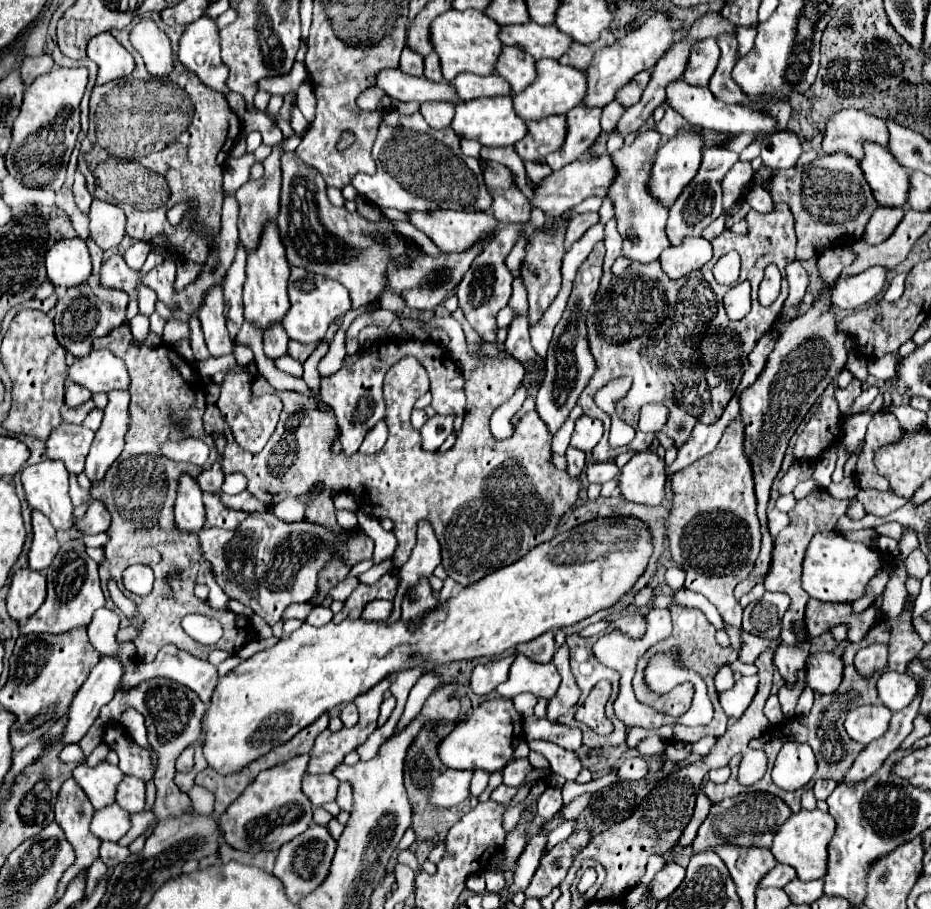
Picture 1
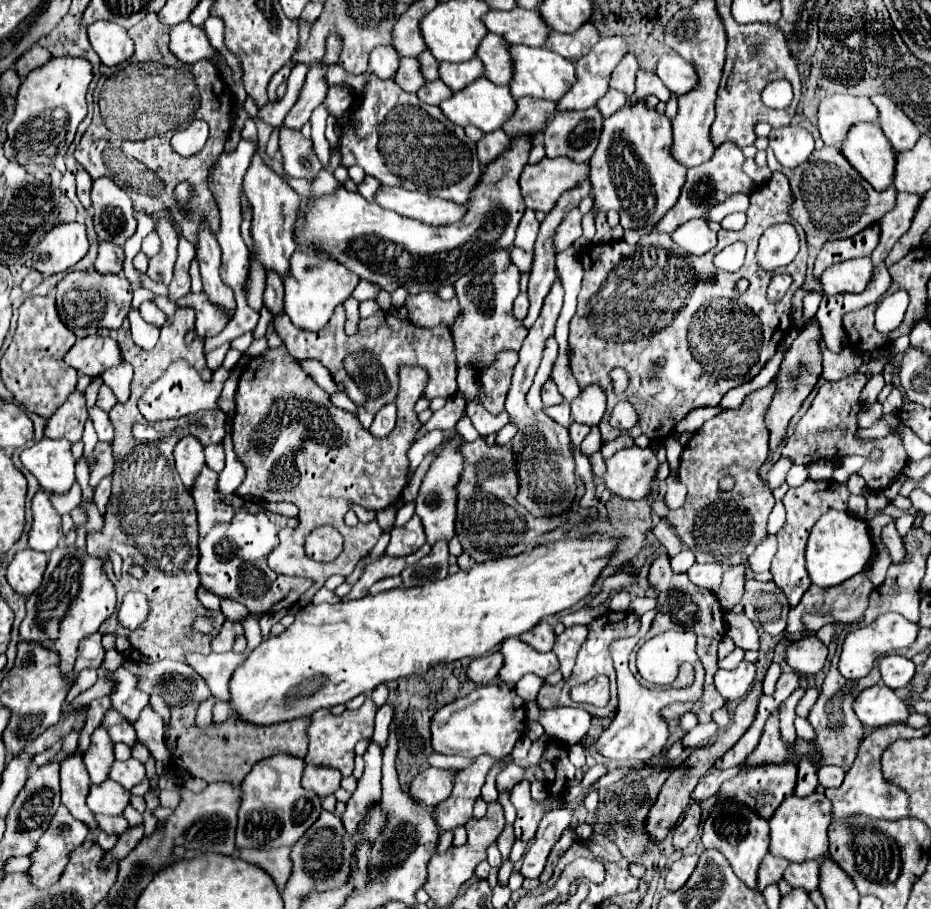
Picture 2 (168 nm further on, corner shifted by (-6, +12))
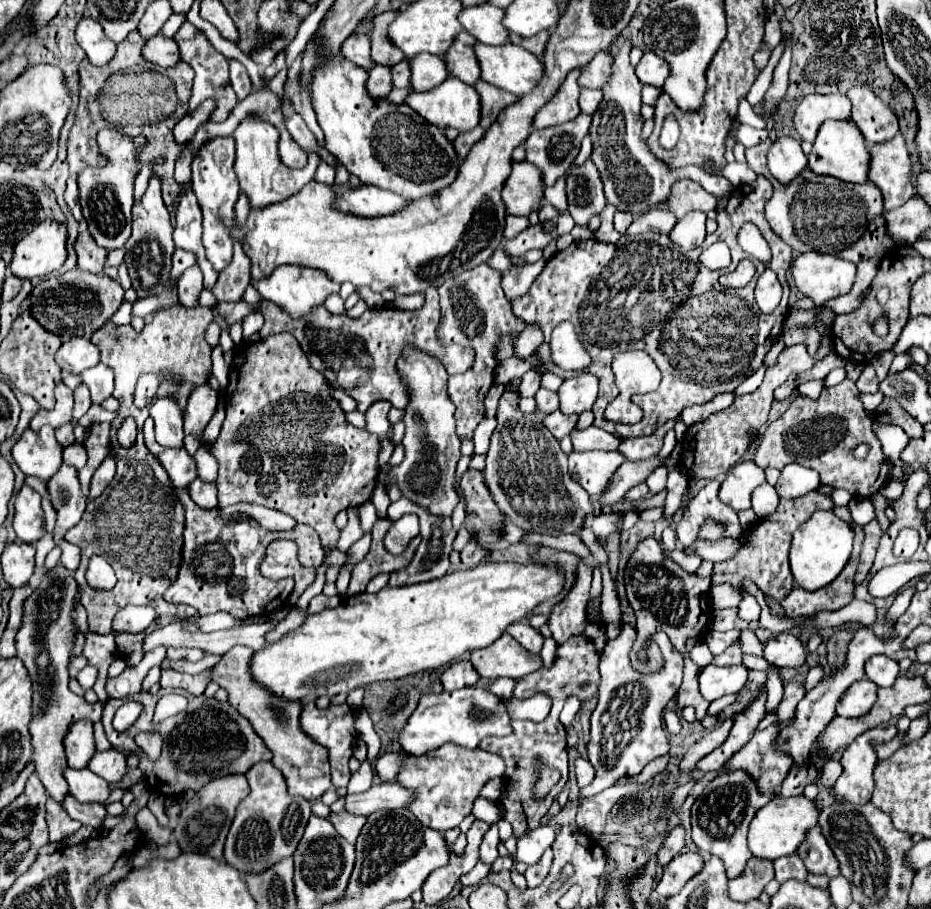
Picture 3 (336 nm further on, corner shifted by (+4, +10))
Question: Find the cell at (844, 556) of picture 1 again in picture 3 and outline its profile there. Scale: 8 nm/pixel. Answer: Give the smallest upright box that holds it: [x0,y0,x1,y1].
[790,511,854,591]

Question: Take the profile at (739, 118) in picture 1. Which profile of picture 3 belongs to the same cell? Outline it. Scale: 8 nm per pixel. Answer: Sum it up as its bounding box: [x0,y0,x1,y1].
[636,51,670,87]

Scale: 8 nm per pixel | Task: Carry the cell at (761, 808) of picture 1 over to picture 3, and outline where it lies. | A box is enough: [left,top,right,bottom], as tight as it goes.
[722,723,792,795]

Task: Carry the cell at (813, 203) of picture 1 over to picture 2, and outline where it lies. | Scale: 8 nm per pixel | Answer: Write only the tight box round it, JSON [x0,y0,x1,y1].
[766,147,896,249]

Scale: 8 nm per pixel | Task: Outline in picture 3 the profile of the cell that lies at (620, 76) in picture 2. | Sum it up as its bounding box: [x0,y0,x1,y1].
[578,51,612,89]

